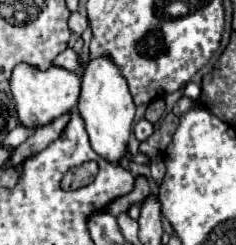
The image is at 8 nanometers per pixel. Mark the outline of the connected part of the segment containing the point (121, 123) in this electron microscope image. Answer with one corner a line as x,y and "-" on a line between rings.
109,58
89,60
87,70
83,74
77,110
79,110
81,118
85,120
91,148
103,160
107,160
111,164
121,164
123,156
127,154
127,146
129,146
131,126
133,126
133,118
135,118
135,104
129,94
125,78
121,76
119,68

